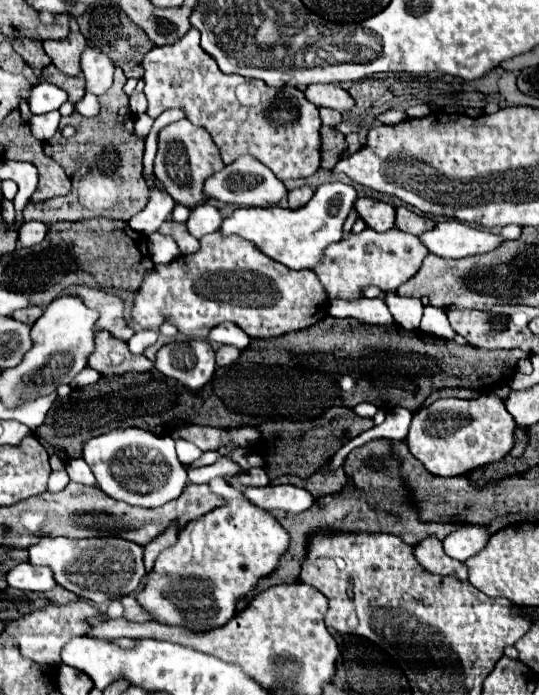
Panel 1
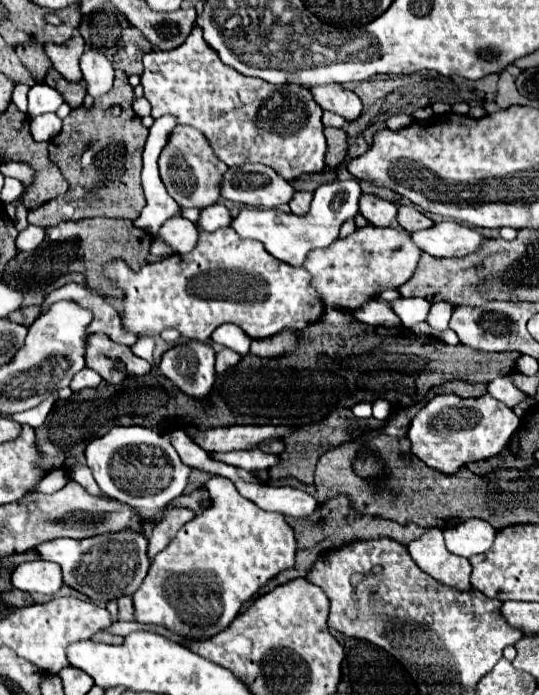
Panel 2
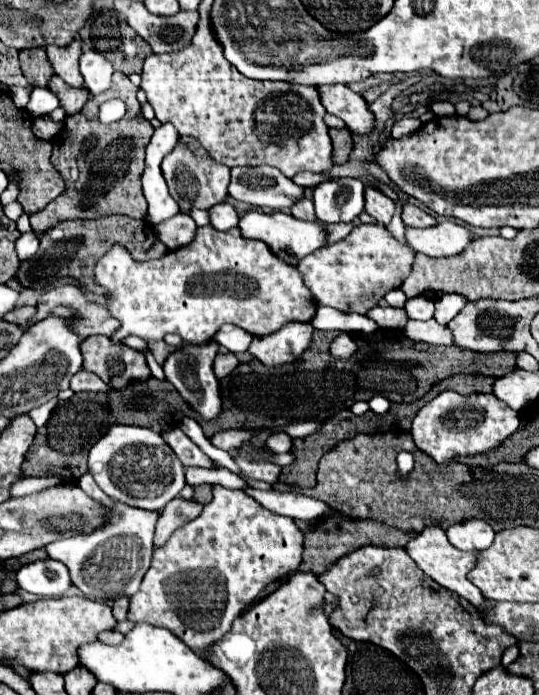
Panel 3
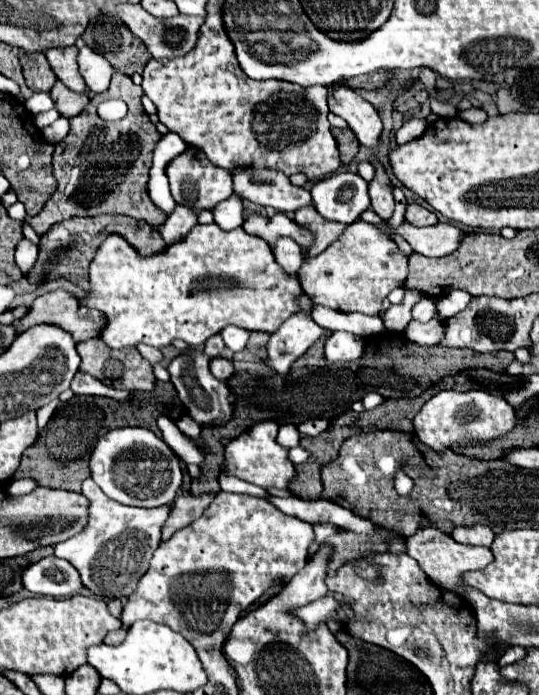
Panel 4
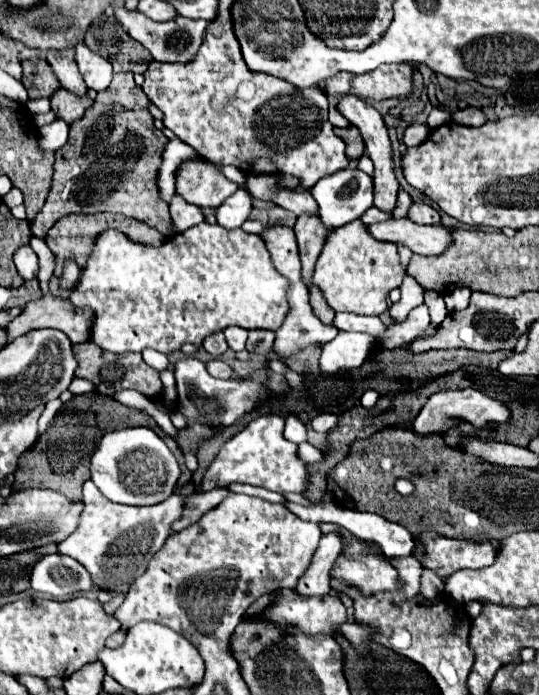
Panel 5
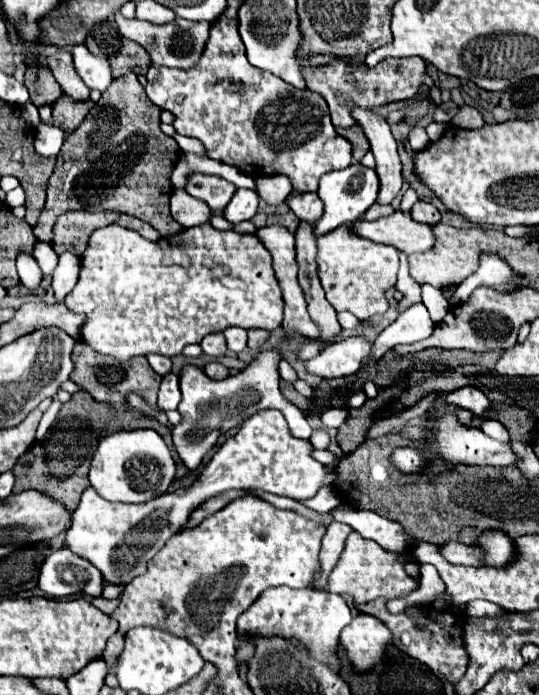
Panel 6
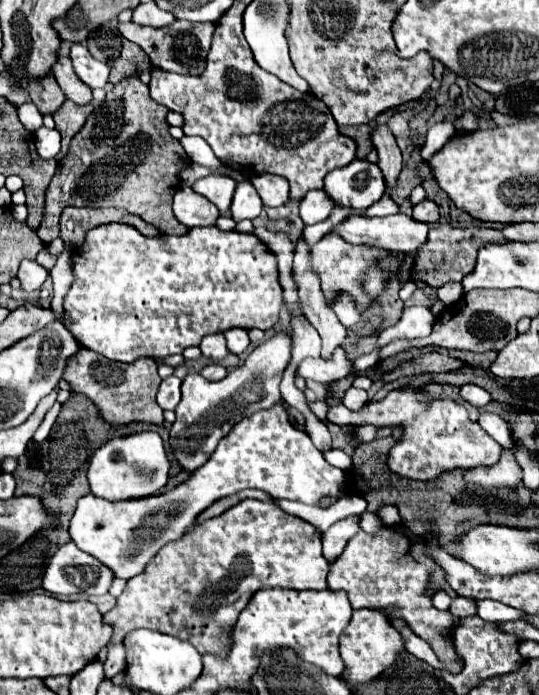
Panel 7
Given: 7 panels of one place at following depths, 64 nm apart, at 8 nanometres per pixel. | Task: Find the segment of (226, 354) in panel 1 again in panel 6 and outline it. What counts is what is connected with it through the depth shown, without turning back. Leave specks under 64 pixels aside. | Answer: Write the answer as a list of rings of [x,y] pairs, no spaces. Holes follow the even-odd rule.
[[[210,362],[210,364],[206,364],[206,366],[204,366],[204,372],[206,372],[210,378],[214,378],[214,380],[222,380],[222,378],[228,378],[228,376],[230,376],[230,370],[228,370],[224,364],[220,364],[220,362]]]

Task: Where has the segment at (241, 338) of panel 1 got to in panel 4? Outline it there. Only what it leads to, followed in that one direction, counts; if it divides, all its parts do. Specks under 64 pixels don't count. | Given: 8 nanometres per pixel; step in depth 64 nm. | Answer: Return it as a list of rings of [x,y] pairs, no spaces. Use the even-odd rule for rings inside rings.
[[[226,326],[226,328],[220,332],[220,336],[222,336],[224,344],[226,344],[232,352],[240,352],[240,350],[246,348],[246,342],[248,342],[248,338],[250,338],[250,332],[244,332],[244,330],[236,328],[236,326]]]

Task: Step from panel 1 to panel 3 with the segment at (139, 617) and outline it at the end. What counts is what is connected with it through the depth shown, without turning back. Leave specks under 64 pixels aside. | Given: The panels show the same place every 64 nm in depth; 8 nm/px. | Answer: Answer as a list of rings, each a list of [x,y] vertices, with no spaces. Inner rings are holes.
[[[127,597],[119,598],[114,602],[112,613],[118,622],[122,622],[127,619],[128,608],[129,599]]]

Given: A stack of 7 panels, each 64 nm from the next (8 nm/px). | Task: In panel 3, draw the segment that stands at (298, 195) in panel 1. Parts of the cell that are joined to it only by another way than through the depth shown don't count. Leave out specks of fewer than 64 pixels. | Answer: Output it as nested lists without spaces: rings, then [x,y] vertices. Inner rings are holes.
[[[310,196],[302,198],[300,202],[294,202],[294,206],[292,206],[290,210],[292,210],[292,216],[294,216],[294,218],[300,218],[300,220],[314,220],[314,204],[312,204]]]

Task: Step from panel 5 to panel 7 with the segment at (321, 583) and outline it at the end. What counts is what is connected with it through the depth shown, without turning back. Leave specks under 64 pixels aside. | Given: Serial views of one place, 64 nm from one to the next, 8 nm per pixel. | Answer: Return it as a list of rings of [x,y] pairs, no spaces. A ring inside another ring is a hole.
[[[348,516],[344,520],[338,520],[336,524],[332,524],[328,528],[328,532],[324,532],[322,536],[322,554],[324,558],[328,558],[328,564],[332,564],[344,550],[348,538],[352,538],[358,532],[358,518],[356,516]]]

